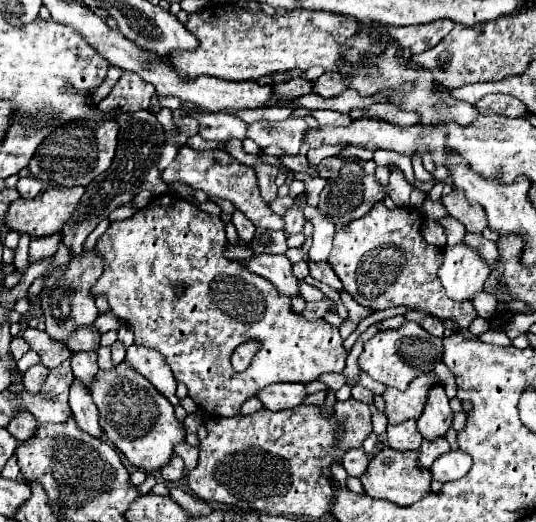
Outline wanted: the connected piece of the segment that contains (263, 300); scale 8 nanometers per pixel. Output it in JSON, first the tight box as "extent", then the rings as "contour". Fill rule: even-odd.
{"extent":[90,193,348,417],"contour":[[[166,193],[154,197],[150,207],[138,209],[130,219],[110,223],[96,243],[96,253],[104,261],[104,271],[90,289],[92,297],[106,297],[110,311],[132,327],[134,343],[162,353],[176,381],[188,387],[188,395],[196,401],[196,405],[206,409],[208,415],[218,417],[238,415],[240,407],[250,397],[272,383],[310,383],[316,381],[320,373],[340,373],[348,355],[342,347],[338,327],[324,319],[306,321],[302,315],[292,315],[290,297],[282,295],[268,279],[248,271],[244,263],[224,257],[226,247],[228,239],[220,217],[200,211],[196,205],[178,195]],[[178,287],[182,287],[180,295],[176,295]],[[246,339],[258,339],[262,347],[254,355],[250,367],[236,373],[230,367],[230,355]]]}

